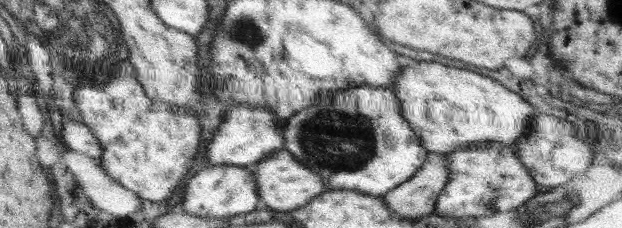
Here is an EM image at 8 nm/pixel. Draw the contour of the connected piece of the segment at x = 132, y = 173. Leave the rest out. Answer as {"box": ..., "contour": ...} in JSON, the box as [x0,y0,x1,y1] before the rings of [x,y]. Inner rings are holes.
{"box":[74,59,201,202],"contour":[[[128,59],[115,66],[115,74],[106,83],[79,83],[74,88],[74,101],[81,113],[81,120],[97,137],[102,146],[100,164],[120,185],[147,201],[159,202],[175,194],[176,186],[191,168],[193,158],[199,152],[201,125],[183,105],[157,101],[146,95],[136,79],[136,70]]]}

